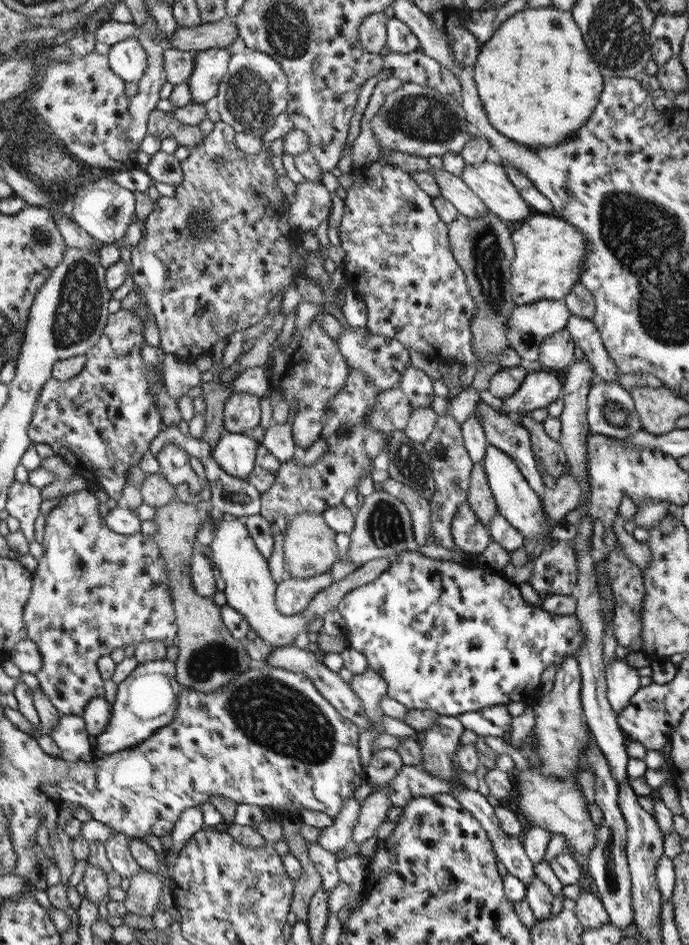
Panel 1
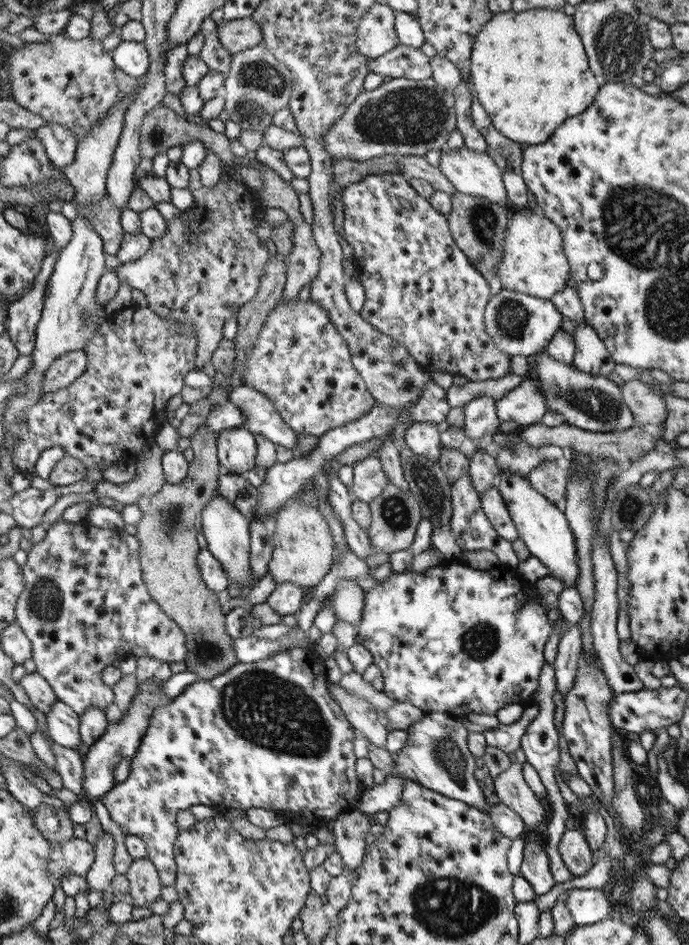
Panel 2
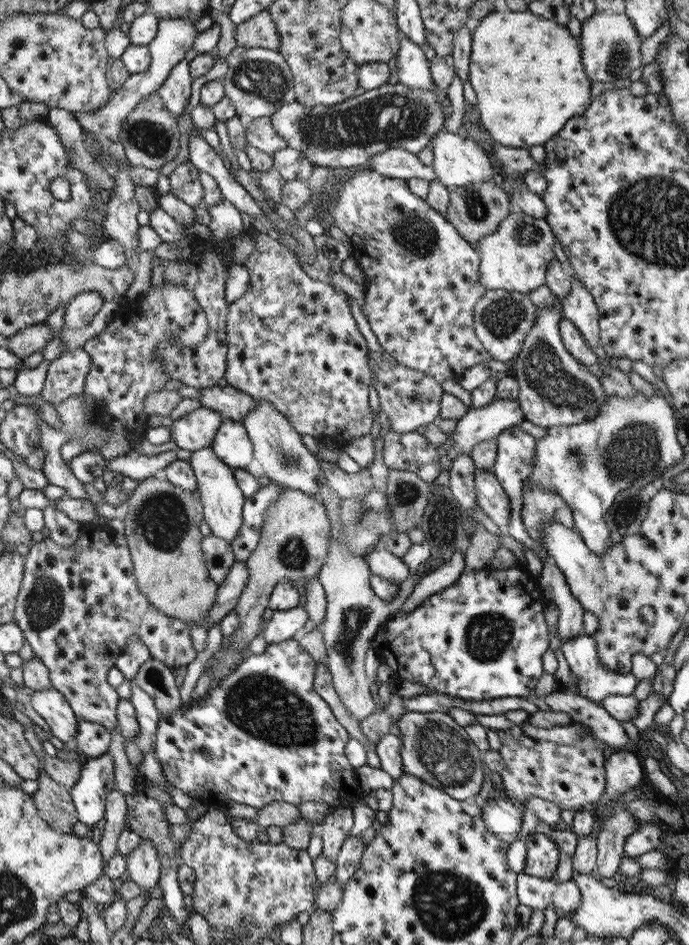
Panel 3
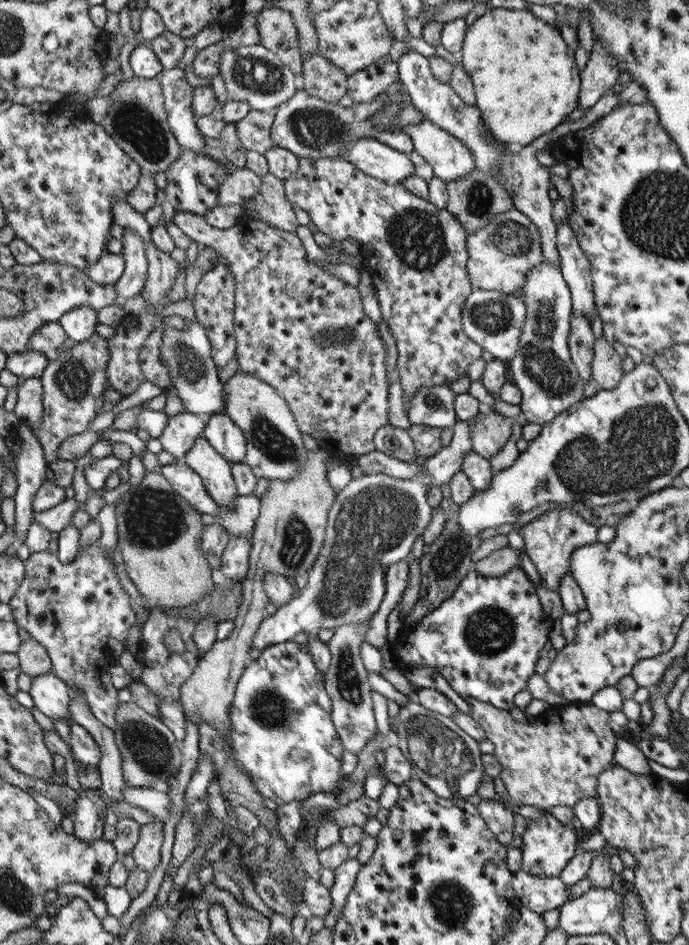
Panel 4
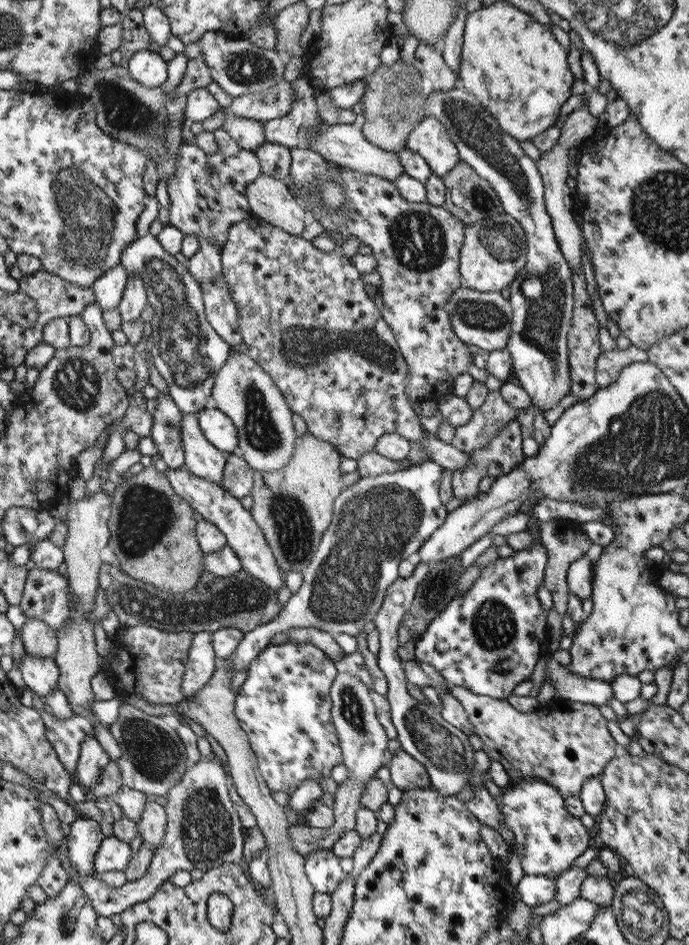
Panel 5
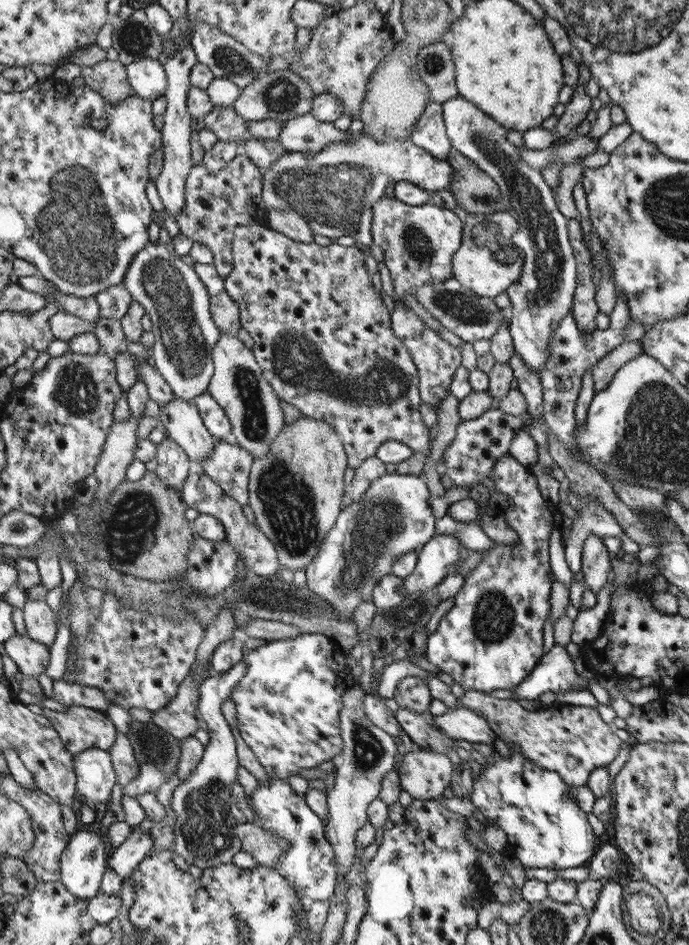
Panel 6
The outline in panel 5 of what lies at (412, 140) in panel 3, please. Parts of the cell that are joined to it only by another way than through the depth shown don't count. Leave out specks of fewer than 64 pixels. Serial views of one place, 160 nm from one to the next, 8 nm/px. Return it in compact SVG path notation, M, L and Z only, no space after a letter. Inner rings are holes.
M304 77L293 80L291 86L295 101L290 114L264 123L266 140L289 149L309 144L309 138L315 136L315 130L323 122L314 100L316 88Z

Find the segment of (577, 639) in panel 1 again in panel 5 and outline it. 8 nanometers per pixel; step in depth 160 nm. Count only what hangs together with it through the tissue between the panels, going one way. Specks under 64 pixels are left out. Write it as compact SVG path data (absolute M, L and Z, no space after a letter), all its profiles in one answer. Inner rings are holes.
M532 517L527 529L533 536L533 547L529 550L518 550L511 557L499 557L493 564L486 565L481 569L481 575L475 579L472 586L460 596L458 600L453 600L446 608L435 616L428 628L421 634L421 637L415 644L415 658L423 663L431 664L438 672L452 685L462 686L471 689L474 693L479 693L482 696L491 696L500 700L512 700L512 696L516 696L516 688L520 688L520 684L524 684L524 680L532 680L532 676L536 676L536 664L540 664L540 657L545 656L550 651L549 644L552 644L552 632L548 626L548 604L544 604L544 600L540 600L540 584L544 584L544 571L547 566L548 553L545 546L539 542L539 520Z

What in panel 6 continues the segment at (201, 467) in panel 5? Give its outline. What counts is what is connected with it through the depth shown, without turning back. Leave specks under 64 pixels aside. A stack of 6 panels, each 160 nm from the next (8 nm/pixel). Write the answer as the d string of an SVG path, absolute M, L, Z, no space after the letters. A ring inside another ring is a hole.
M174 396L170 403L161 407L158 418L167 436L184 450L190 461L202 463L206 457L212 455L216 440L207 425L203 423L199 408L192 401L184 401L184 399L178 399Z

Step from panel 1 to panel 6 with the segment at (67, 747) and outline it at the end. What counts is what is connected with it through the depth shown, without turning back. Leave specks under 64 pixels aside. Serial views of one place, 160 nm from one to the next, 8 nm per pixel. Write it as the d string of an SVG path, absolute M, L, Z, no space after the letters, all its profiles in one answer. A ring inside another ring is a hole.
M15 635L4 642L7 655L17 664L18 672L25 677L45 674L50 664L49 647L32 640L26 635Z

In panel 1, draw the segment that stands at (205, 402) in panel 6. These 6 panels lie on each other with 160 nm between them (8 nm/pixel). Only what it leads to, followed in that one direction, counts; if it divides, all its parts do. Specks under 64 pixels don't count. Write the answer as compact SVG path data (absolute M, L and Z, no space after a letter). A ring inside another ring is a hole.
M224 432L214 448L213 458L226 474L247 480L255 471L256 446L250 434Z

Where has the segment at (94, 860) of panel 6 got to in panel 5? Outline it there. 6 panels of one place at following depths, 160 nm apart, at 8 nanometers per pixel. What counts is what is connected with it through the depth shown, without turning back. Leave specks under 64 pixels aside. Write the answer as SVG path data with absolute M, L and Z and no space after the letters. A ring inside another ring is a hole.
M80 819L68 826L68 862L76 868L76 874L96 876L94 860L100 846L107 838L98 822Z

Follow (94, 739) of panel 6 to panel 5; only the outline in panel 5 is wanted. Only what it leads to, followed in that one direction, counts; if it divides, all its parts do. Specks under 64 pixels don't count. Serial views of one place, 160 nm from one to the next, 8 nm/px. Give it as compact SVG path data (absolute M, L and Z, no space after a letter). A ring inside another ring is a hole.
M47 711L43 712L43 717L46 721L47 736L58 753L59 759L64 761L68 772L75 772L83 738L95 738L93 733L95 728L91 720L77 714L68 719L58 719Z

